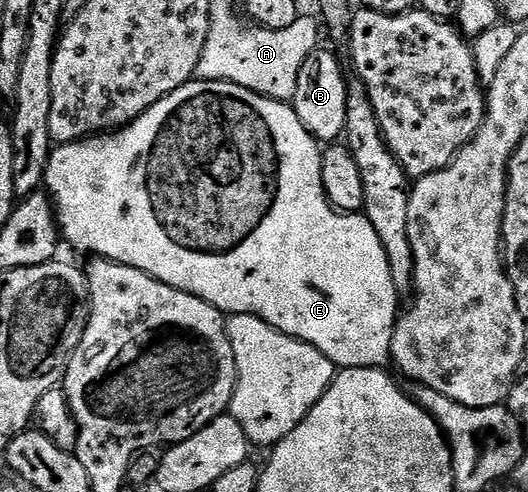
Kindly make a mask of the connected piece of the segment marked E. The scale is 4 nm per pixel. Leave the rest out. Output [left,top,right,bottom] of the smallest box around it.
[43,80,399,370]

